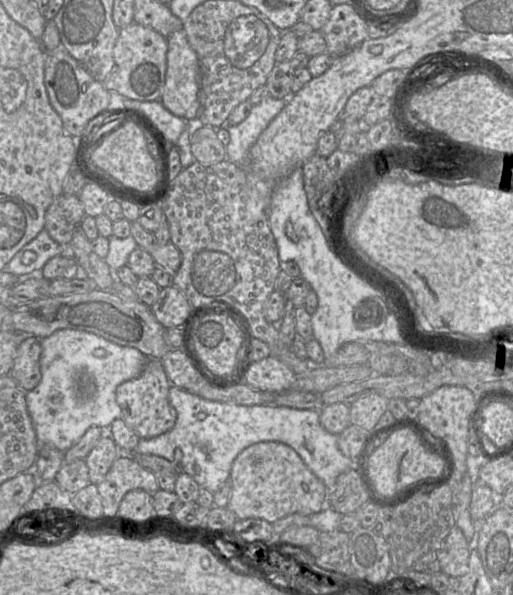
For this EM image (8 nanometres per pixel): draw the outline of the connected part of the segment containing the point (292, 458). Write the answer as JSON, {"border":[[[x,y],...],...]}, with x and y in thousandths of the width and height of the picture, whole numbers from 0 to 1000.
{"border":[[[505,743],[476,755],[448,795],[452,830],[442,854],[466,874],[511,872],[528,881],[567,864],[608,866],[637,849],[639,824],[581,761],[546,743]]]}

